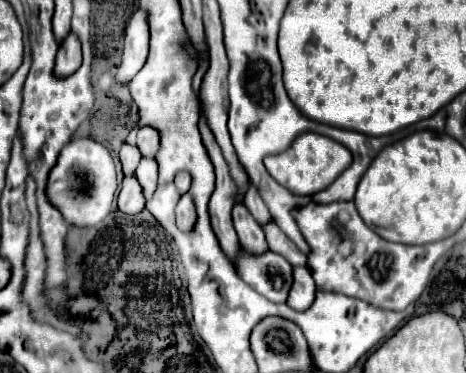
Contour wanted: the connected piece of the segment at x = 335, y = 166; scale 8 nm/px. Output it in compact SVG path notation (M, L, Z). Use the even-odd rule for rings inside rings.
M314 132L300 134L288 150L264 158L264 166L270 172L270 176L278 184L300 196L312 196L324 190L326 186L330 186L350 166L350 162L352 162L352 154L346 146Z

